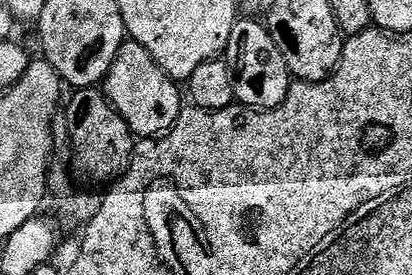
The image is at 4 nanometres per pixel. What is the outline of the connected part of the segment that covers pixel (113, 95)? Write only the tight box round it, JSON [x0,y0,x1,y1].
[101,40,185,139]

